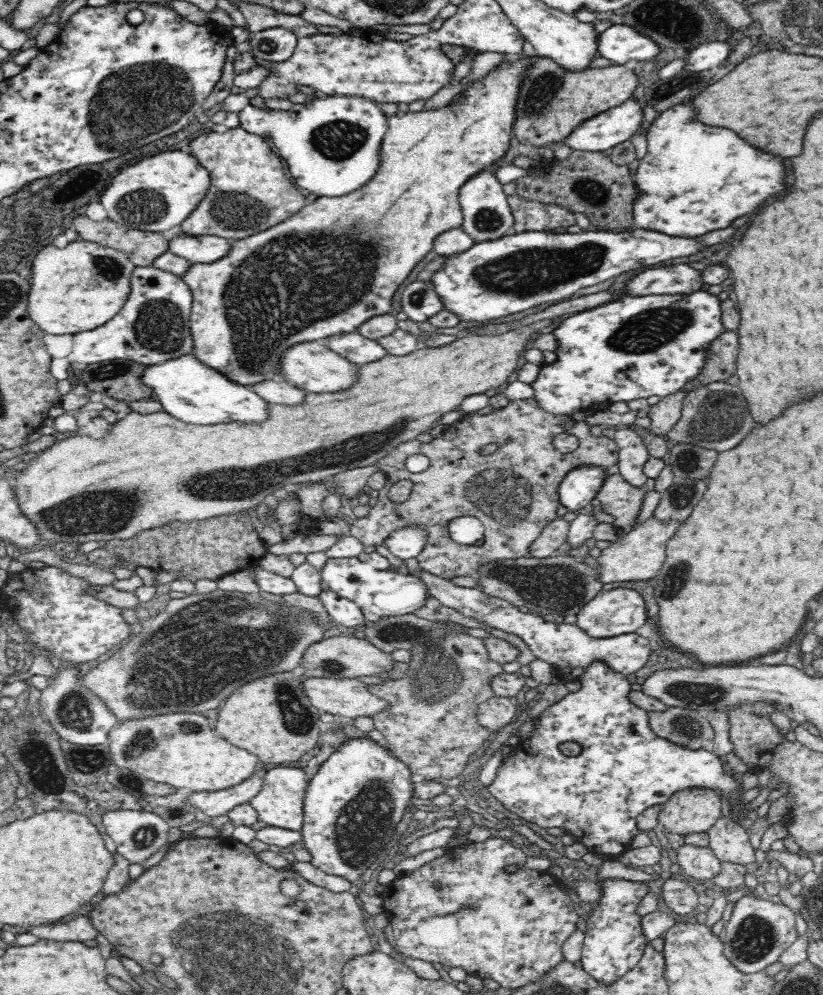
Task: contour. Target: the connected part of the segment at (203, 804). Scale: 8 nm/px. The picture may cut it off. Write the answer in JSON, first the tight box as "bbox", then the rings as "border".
{"bbox":[186,765,266,818],"border":[[[261,765],[256,772],[250,775],[250,778],[239,785],[224,790],[193,792],[186,799],[194,805],[194,808],[199,808],[212,818],[222,816],[222,814],[226,815],[235,806],[249,803],[262,790],[265,772],[266,770]]]}

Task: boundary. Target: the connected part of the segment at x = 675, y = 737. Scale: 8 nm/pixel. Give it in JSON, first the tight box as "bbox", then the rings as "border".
{"bbox":[649,707,714,750],"border":[[[667,707],[661,712],[650,711],[649,725],[658,736],[690,750],[700,750],[714,738],[705,713],[692,709]]]}

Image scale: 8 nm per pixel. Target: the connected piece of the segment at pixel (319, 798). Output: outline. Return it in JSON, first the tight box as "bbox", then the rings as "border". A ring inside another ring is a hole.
{"bbox":[300,737,414,882],"border":[[[367,737],[345,741],[320,766],[306,786],[300,831],[302,842],[312,856],[309,862],[326,874],[341,876],[350,882],[358,879],[371,864],[384,855],[386,844],[390,842],[407,806],[410,806],[414,779],[409,766],[390,754],[383,742],[378,743]]]}

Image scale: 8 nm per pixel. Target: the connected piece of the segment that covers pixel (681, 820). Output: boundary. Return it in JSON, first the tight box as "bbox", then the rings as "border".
{"bbox":[658,788,722,835],"border":[[[691,788],[675,792],[665,803],[658,815],[658,822],[664,825],[668,832],[687,835],[703,833],[722,817],[722,797],[712,789]]]}

